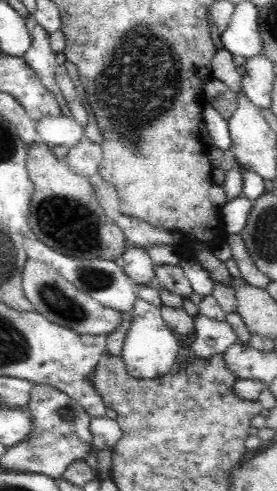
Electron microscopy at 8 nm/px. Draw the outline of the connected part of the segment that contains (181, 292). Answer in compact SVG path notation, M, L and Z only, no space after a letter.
M168 265L155 267L154 287L161 294L161 300L167 307L183 308L183 298L189 298L193 288L182 269L169 268Z

